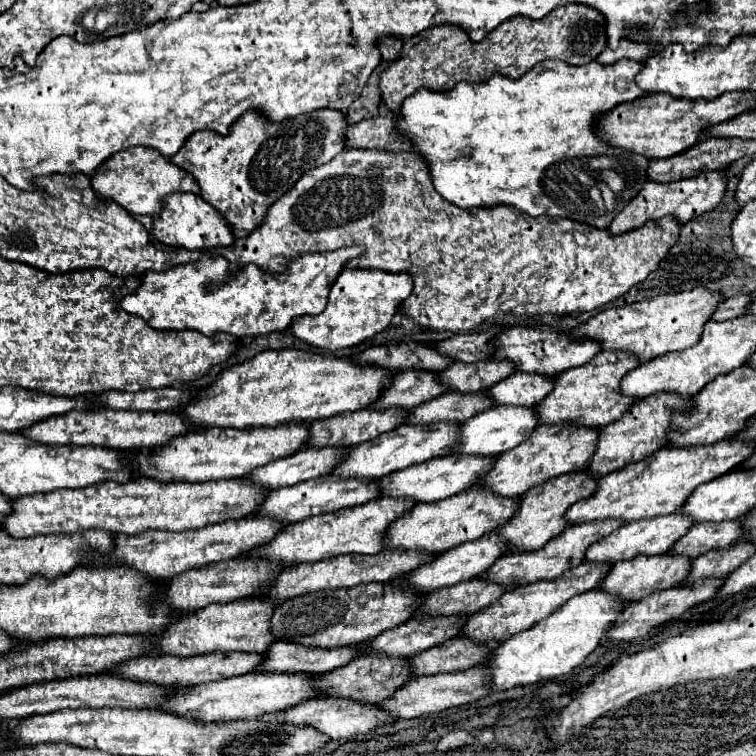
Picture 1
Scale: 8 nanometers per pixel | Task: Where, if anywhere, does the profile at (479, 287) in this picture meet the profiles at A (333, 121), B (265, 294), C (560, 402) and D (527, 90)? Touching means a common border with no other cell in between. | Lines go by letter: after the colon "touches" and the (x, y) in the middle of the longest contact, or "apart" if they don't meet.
A: touches (289, 190)
B: touches (289, 260)
C: apart
D: touches (498, 204)

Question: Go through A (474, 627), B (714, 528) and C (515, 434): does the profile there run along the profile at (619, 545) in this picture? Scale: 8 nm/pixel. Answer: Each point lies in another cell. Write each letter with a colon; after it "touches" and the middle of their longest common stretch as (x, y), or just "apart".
A: touches (599, 561)
B: touches (680, 537)
C: apart

